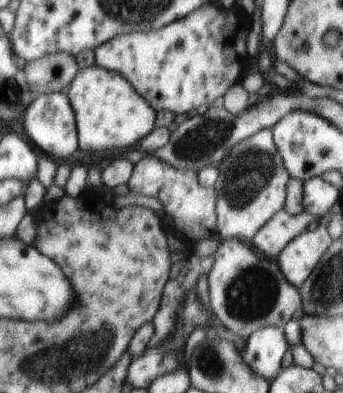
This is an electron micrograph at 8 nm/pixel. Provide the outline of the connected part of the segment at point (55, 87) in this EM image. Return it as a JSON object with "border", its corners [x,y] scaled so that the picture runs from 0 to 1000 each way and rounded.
{"border":[[[163,130],[76,160],[64,181],[96,237],[143,239],[190,232],[227,178],[222,142]]]}

